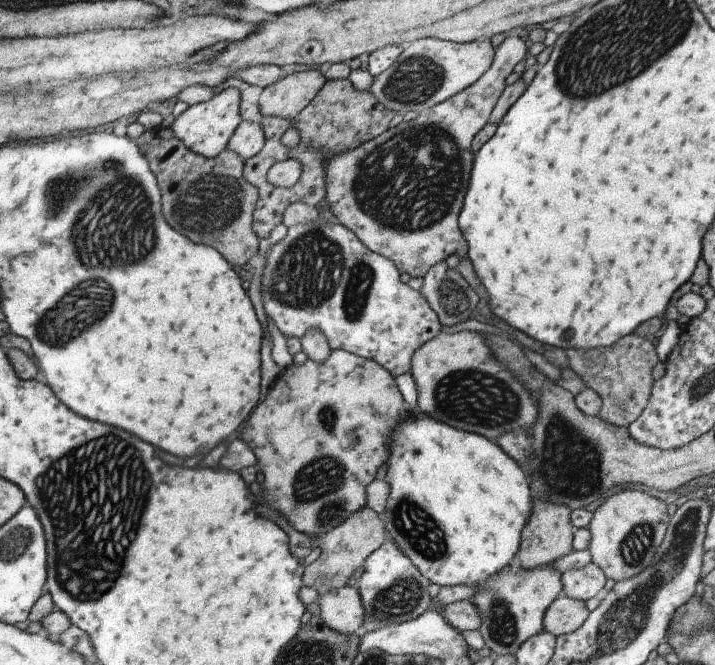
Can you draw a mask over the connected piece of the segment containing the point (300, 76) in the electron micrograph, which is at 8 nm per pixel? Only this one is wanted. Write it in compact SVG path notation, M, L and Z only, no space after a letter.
M306 70L278 79L263 88L259 109L264 117L292 120L318 94L326 79L318 70Z

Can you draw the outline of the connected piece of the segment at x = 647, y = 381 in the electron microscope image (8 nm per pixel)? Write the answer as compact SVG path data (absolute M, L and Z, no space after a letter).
M636 331L618 339L615 344L590 349L568 348L568 372L574 372L592 389L603 402L598 416L610 424L627 427L640 416L651 395L654 384L652 368L659 361L654 345Z

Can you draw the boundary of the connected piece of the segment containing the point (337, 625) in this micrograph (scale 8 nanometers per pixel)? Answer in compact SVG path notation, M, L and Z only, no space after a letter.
M355 586L330 589L320 596L323 623L343 635L361 633L365 615L363 602Z

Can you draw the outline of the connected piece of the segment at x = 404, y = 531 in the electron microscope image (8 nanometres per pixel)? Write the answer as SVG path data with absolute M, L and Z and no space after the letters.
M415 411L405 416L405 419L398 423L394 430L391 430L389 439L386 443L389 453L387 454L387 472L385 482L390 487L389 496L386 500L384 512L381 515L383 523L386 527L387 538L394 543L413 563L420 573L431 583L436 583L446 586L458 586L458 584L466 584L466 586L476 586L485 581L494 573L500 572L503 568L509 566L518 552L522 528L525 527L526 521L531 513L532 508L532 488L529 484L529 479L526 470L520 466L511 456L508 456L502 447L494 440L476 436L472 432L466 430L458 430L452 428L444 422L434 420L434 417L429 417L426 413Z

